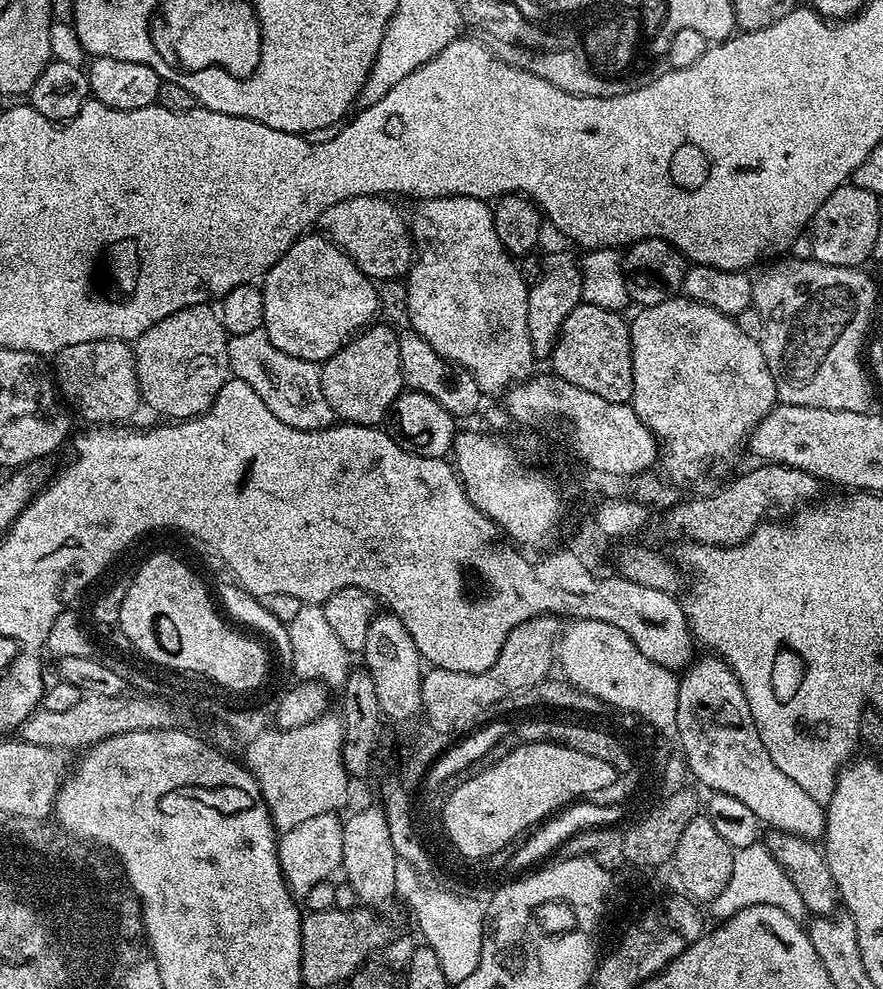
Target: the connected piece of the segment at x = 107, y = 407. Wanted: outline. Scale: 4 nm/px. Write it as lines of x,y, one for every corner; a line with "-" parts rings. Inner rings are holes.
95,340
66,346
54,356
54,379
71,411
92,426
116,426
141,411
136,354
131,343
122,340

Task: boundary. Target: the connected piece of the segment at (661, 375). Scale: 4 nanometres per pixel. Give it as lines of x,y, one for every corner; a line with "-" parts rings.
677,294
666,302
658,302
658,306
640,308
637,313
630,320
634,366
634,390
630,403
638,418
646,422
662,445
658,464
664,467
663,475
673,485
680,486
683,480
698,479
715,460
724,460
742,448
758,422
762,422
762,418
766,418
768,411
778,403
774,378
761,341
746,338
746,334
738,330
733,317
702,302

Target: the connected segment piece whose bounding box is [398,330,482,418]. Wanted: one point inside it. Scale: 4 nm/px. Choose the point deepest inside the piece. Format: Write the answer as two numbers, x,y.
454,388

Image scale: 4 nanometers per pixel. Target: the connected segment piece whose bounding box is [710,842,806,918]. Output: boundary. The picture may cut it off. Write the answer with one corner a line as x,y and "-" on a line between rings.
757,842
748,848
741,848
734,855
734,870
728,879
726,890
711,901
710,908
716,918
727,918
738,914
738,910
749,908
755,904
765,904
782,910
788,916
795,918
805,915
806,909
798,890
791,885
790,878
783,872
782,866
768,852
763,843

